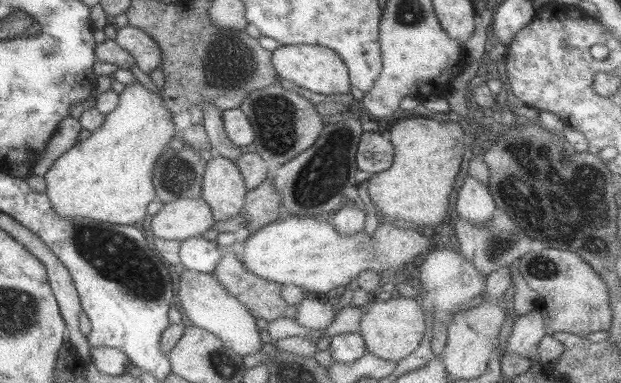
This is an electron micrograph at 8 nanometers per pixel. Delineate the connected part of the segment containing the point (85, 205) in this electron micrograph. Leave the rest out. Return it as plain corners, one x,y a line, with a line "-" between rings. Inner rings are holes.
138,79
124,85
119,93
119,103
112,113
108,113
104,123
91,132
85,141
77,143
68,149
46,173
46,193
53,210
60,218
84,217
101,223
134,225
147,215
148,205
157,198
153,185
153,174
156,161
169,147
174,135
180,135
180,130
173,122
174,114
166,107
163,97
145,88

